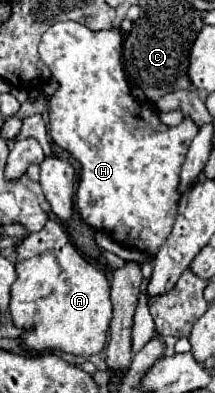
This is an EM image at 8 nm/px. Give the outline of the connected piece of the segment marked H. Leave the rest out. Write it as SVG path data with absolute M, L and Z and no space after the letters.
M55 22L43 34L39 56L59 82L59 90L49 106L49 136L81 164L75 200L81 218L125 248L155 254L171 234L179 204L179 170L185 160L185 150L199 128L191 120L183 120L177 128L169 128L159 122L149 102L139 102L131 96L121 64L121 42L119 30L93 32L77 22Z

